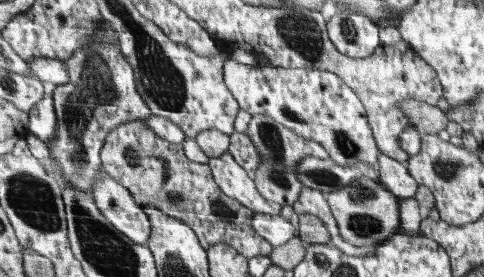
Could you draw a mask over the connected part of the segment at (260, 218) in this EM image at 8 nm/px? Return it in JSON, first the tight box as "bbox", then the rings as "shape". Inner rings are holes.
{"bbox":[253,213,295,248],"shape":[[[255,213],[253,219],[254,230],[265,240],[269,240],[274,248],[287,244],[295,238],[295,226],[280,214]]]}

